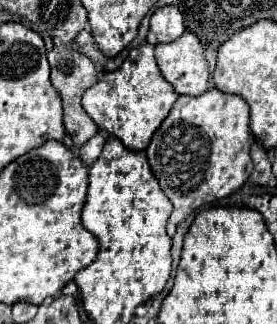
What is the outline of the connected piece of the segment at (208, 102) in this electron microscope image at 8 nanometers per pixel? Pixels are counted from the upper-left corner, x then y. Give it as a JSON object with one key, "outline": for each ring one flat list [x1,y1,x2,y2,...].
{"outline":[[218,88,200,96,178,96,146,148,150,168,174,204,172,224,180,224,204,204,230,196,246,182,252,170,248,138,248,104,244,98,224,94]]}

